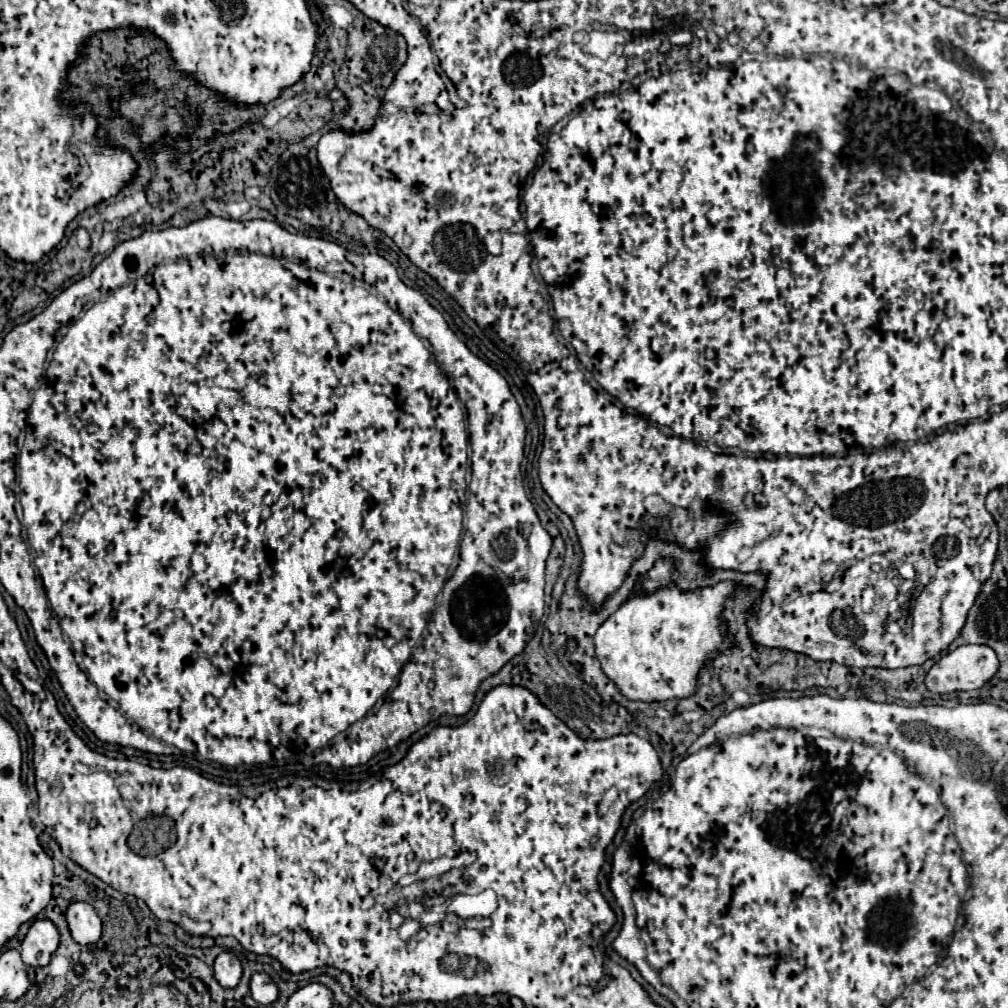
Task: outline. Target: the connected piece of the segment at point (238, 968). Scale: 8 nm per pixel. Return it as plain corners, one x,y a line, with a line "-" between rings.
222,952
214,962
214,978
224,988
236,988
242,978
242,964
232,952

